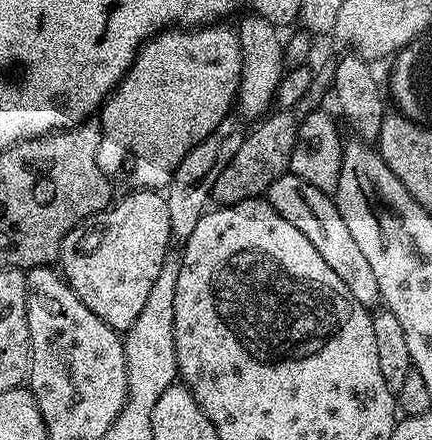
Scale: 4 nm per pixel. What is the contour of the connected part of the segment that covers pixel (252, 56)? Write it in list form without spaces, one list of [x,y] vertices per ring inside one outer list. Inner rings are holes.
[[[246,16],[239,22],[239,84],[237,110],[244,119],[259,120],[272,109],[276,101],[279,82],[285,77],[283,66],[284,39],[278,38],[274,22],[261,16]],[[239,106],[239,109],[238,109]]]

